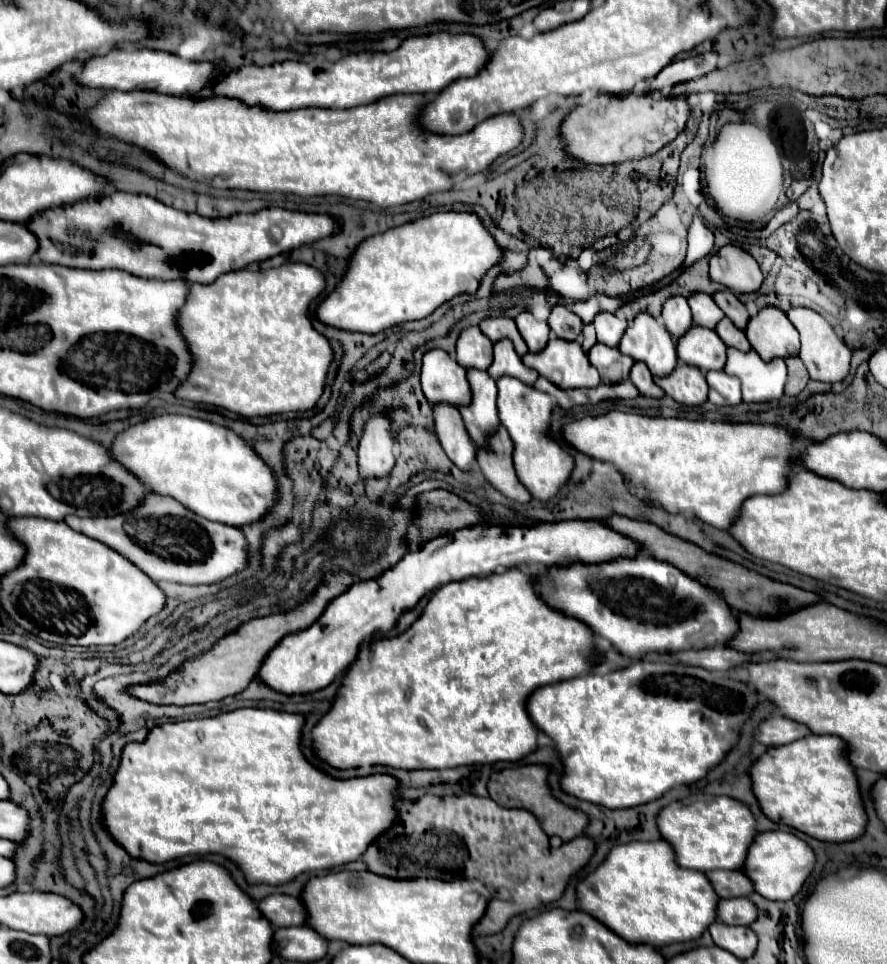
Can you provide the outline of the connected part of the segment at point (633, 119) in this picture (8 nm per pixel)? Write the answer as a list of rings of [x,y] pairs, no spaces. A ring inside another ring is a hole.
[[[628,92],[622,96],[616,94],[596,94],[588,104],[576,106],[568,118],[562,124],[562,136],[568,142],[568,154],[586,162],[586,164],[620,164],[626,160],[638,160],[656,154],[662,146],[672,142],[688,122],[688,116],[692,114],[688,98],[682,96],[670,96],[670,92]]]

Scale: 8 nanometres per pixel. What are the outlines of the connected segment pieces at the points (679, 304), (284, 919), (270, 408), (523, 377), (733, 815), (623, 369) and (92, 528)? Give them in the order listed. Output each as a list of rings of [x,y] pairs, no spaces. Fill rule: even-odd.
[[[668,298],[668,302],[664,302],[662,318],[674,340],[682,338],[692,328],[692,316],[686,298]]]
[[[272,894],[258,902],[260,912],[276,926],[302,926],[308,922],[308,910],[304,902],[288,894]]]
[[[284,262],[280,268],[270,268],[266,272],[236,270],[222,274],[216,282],[206,286],[192,284],[178,322],[198,362],[196,368],[192,368],[192,378],[176,390],[176,396],[222,406],[246,418],[314,408],[324,394],[328,370],[334,362],[330,340],[322,336],[310,320],[310,304],[324,292],[324,288],[326,276],[318,268],[302,262]]]
[[[502,340],[502,342],[494,344],[494,362],[492,362],[492,366],[486,372],[494,380],[498,380],[502,376],[512,376],[512,378],[518,378],[520,382],[524,382],[528,386],[532,386],[536,382],[536,378],[538,378],[536,370],[526,368],[522,364],[518,354],[514,352],[512,342],[508,342],[508,340]]]
[[[692,794],[668,804],[658,814],[658,828],[664,840],[674,846],[680,866],[702,872],[740,870],[746,864],[748,850],[758,834],[758,822],[744,802],[712,794]]]
[[[594,344],[588,352],[590,364],[600,372],[600,378],[604,384],[618,384],[628,380],[630,368],[634,366],[634,360],[626,354],[620,354],[618,348],[610,348],[604,344]]]
[[[148,498],[140,510],[120,518],[64,518],[68,526],[96,538],[136,562],[152,580],[178,584],[216,584],[248,568],[248,542],[240,528],[206,520],[174,498]]]

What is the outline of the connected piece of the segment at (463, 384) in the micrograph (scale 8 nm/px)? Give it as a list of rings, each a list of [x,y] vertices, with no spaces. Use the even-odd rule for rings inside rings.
[[[440,348],[424,354],[422,392],[432,406],[442,402],[452,406],[468,406],[472,402],[472,390],[466,380],[466,370]]]

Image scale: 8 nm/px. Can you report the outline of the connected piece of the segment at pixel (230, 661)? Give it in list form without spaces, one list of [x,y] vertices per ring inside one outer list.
[[[332,572],[320,584],[322,590],[318,586],[318,590],[310,598],[310,602],[300,604],[296,610],[292,610],[288,614],[274,614],[268,618],[256,618],[256,620],[246,622],[234,634],[228,634],[226,638],[222,638],[210,652],[186,662],[180,670],[172,672],[166,680],[158,682],[158,684],[148,684],[148,686],[134,686],[132,692],[138,698],[154,702],[154,704],[178,704],[178,706],[204,704],[210,700],[222,700],[226,696],[234,696],[234,694],[242,692],[252,682],[252,678],[258,674],[264,658],[270,654],[270,650],[276,648],[276,644],[284,636],[300,632],[300,630],[308,628],[312,622],[316,622],[316,618],[324,612],[328,602],[334,600],[336,596],[340,596],[344,590],[348,590],[352,582],[354,582],[352,576],[342,574],[342,572]]]

